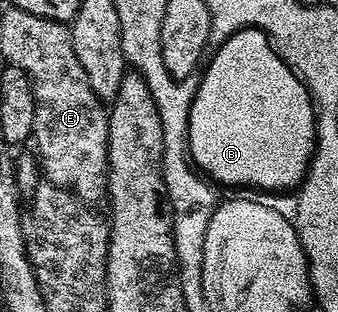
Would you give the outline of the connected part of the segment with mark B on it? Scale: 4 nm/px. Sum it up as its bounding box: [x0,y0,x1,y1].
[186,28,315,193]

